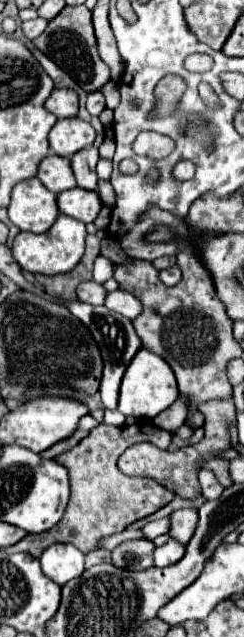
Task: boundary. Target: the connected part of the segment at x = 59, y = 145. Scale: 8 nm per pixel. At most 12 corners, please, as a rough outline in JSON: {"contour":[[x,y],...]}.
{"contour":[[81,118],[57,120],[49,146],[71,158],[91,146],[95,130]]}

